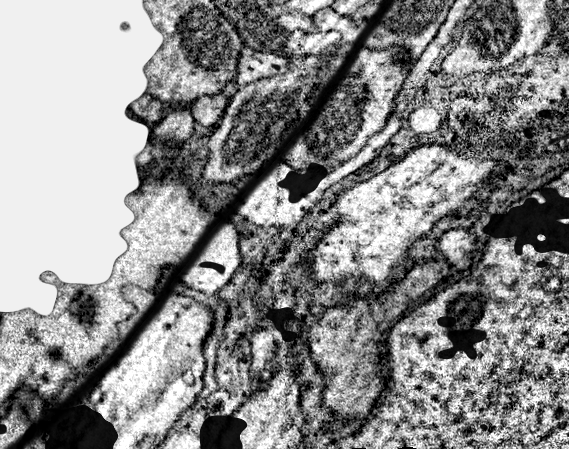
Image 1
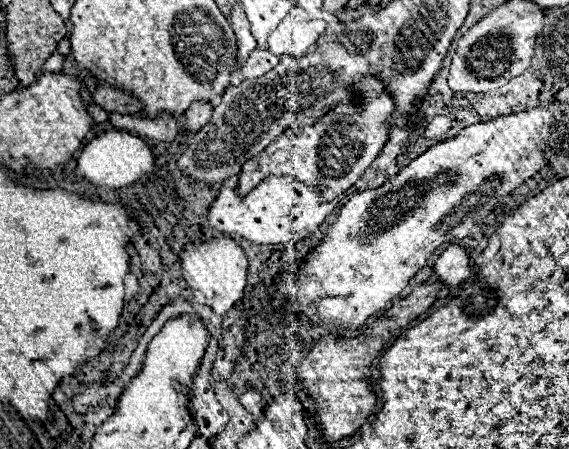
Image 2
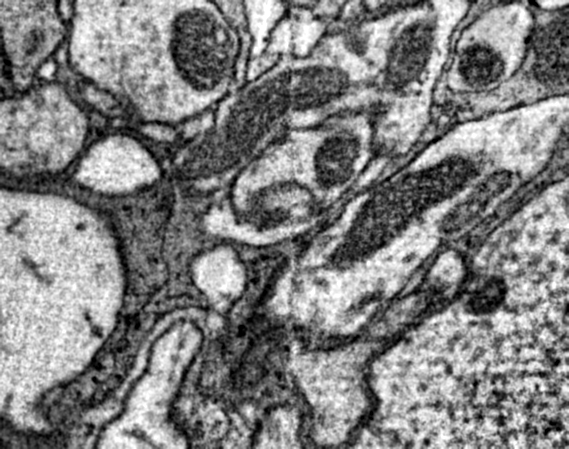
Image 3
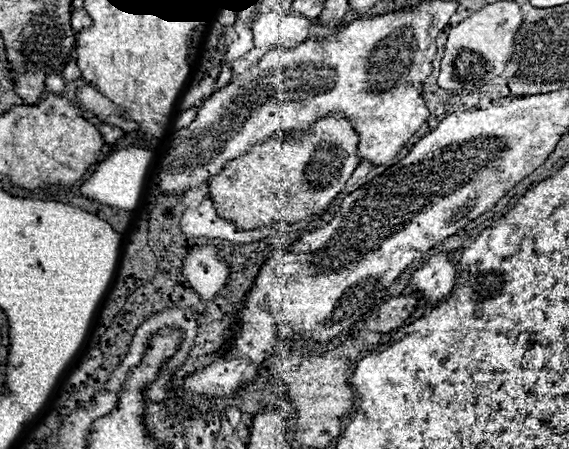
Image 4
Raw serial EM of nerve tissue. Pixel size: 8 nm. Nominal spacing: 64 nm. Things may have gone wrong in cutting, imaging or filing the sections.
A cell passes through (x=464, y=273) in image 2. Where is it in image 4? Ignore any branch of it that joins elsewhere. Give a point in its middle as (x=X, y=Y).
(x=433, y=282)

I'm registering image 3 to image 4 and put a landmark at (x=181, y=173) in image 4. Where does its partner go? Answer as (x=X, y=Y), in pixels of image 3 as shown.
(x=199, y=183)

